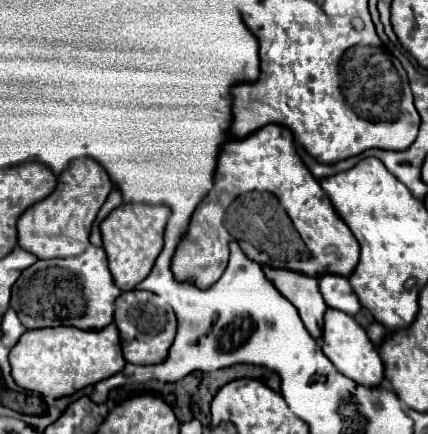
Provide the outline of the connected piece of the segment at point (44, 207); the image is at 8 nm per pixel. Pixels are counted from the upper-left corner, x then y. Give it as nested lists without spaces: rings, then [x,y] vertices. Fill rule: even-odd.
[[[83,157],[73,161],[61,175],[57,189],[45,197],[43,201],[29,207],[19,223],[19,245],[33,253],[37,259],[53,259],[53,257],[75,257],[81,255],[89,247],[89,233],[91,225],[105,203],[107,195],[111,193],[113,183],[107,171],[93,159]]]

